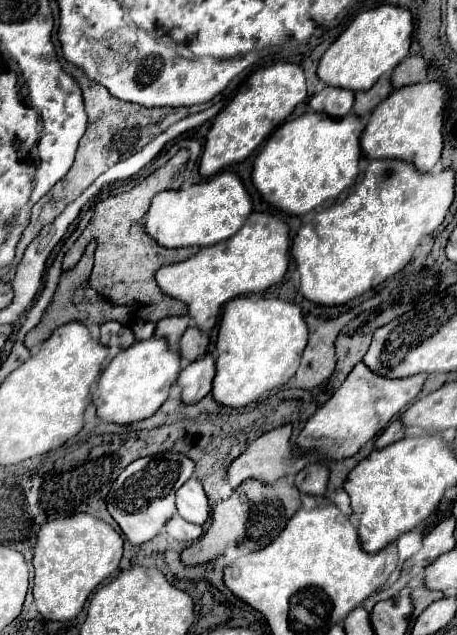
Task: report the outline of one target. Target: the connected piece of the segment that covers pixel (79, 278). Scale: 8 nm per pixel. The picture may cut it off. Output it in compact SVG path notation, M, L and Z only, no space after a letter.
M92 242L86 248L86 252L80 258L80 262L72 270L62 272L60 284L58 284L56 294L54 294L54 300L46 308L42 320L26 334L26 340L24 340L24 346L26 348L34 348L34 346L42 344L58 326L68 324L68 322L82 322L82 324L102 324L102 322L108 322L108 320L116 320L120 324L128 324L130 322L130 310L128 308L114 306L114 304L106 302L96 290L88 288L88 276L92 272L92 264L94 264L94 250L96 250L96 244Z

